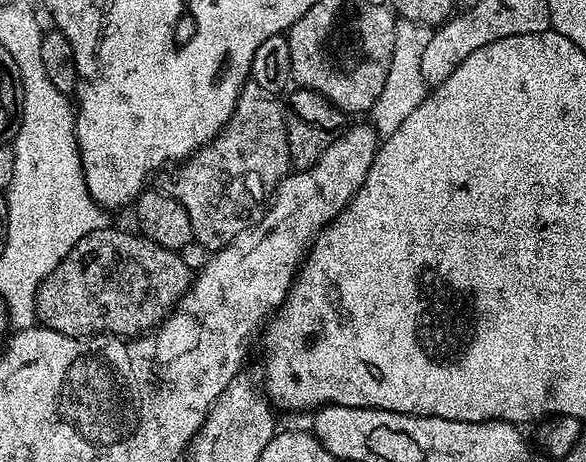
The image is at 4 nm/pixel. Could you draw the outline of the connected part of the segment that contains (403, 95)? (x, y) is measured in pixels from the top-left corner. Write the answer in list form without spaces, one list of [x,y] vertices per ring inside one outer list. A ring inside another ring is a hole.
[[[397,19],[394,26],[394,54],[390,58],[390,70],[386,70],[382,94],[378,94],[370,109],[370,123],[381,137],[394,134],[394,130],[398,130],[398,126],[406,122],[406,117],[414,114],[414,110],[418,110],[418,106],[424,101],[426,85],[422,78],[422,54],[426,51],[432,34],[433,29],[427,24]]]

